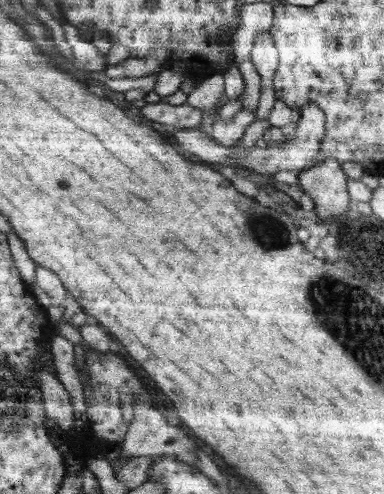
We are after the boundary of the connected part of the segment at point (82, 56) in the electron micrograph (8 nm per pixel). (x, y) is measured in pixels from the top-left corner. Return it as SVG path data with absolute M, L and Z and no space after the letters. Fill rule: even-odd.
M61 19L65 40L73 46L73 56L85 70L97 70L102 72L107 68L105 55L103 55L92 42L84 40L79 33L79 29Z

